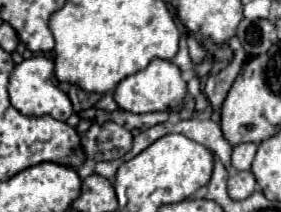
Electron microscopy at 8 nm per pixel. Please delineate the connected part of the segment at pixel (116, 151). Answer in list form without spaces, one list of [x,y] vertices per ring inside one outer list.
[[[112,121],[92,125],[80,139],[86,157],[94,161],[120,159],[132,149],[132,133]]]

